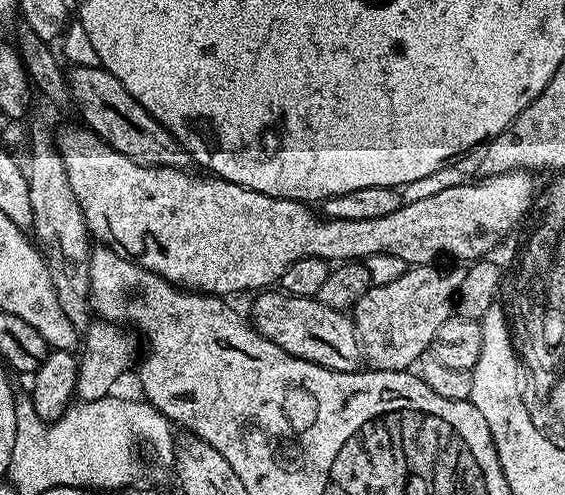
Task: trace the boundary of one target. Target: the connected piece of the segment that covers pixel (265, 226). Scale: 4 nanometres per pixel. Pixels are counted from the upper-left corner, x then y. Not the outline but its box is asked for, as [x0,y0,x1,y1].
[55,127,539,299]

